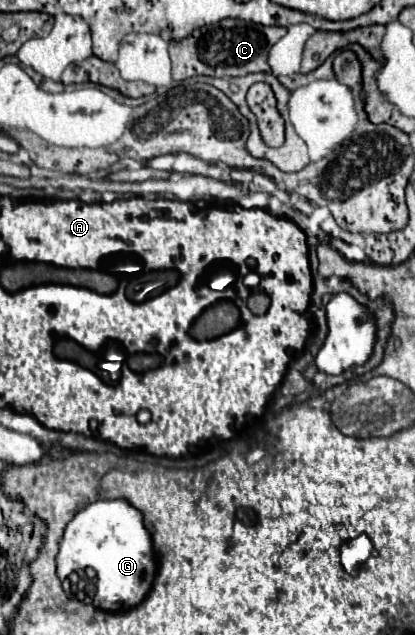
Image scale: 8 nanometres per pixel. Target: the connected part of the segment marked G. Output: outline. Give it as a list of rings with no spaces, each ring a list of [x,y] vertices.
[[[100,499],[86,505],[68,523],[56,555],[56,567],[62,581],[74,573],[74,569],[92,567],[96,571],[94,605],[102,611],[122,613],[136,607],[150,591],[158,571],[158,557],[140,511],[126,499]]]

